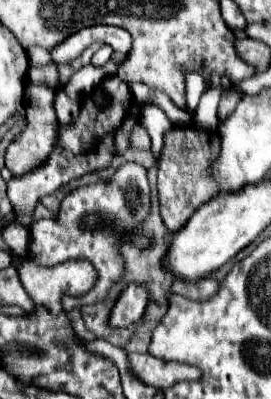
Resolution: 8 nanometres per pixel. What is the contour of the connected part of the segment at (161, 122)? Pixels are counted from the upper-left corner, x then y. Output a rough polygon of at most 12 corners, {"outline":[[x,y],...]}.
{"outline":[[143,106],[139,124],[147,128],[155,160],[163,146],[163,134],[173,128],[159,106]]}

